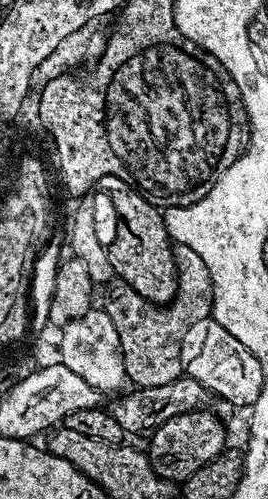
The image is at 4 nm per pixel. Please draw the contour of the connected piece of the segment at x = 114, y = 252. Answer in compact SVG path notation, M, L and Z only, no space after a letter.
M113 175L102 177L98 184L99 190L104 190L108 194L108 199L112 202L112 211L116 214L116 236L113 237L112 243L107 244L108 260L112 262L113 272L121 280L127 282L138 292L143 299L152 305L168 305L173 300L176 293L176 276L174 271L174 240L168 234L164 224L164 216L161 208L156 208L151 203L151 198L145 197L129 180L119 179Z

